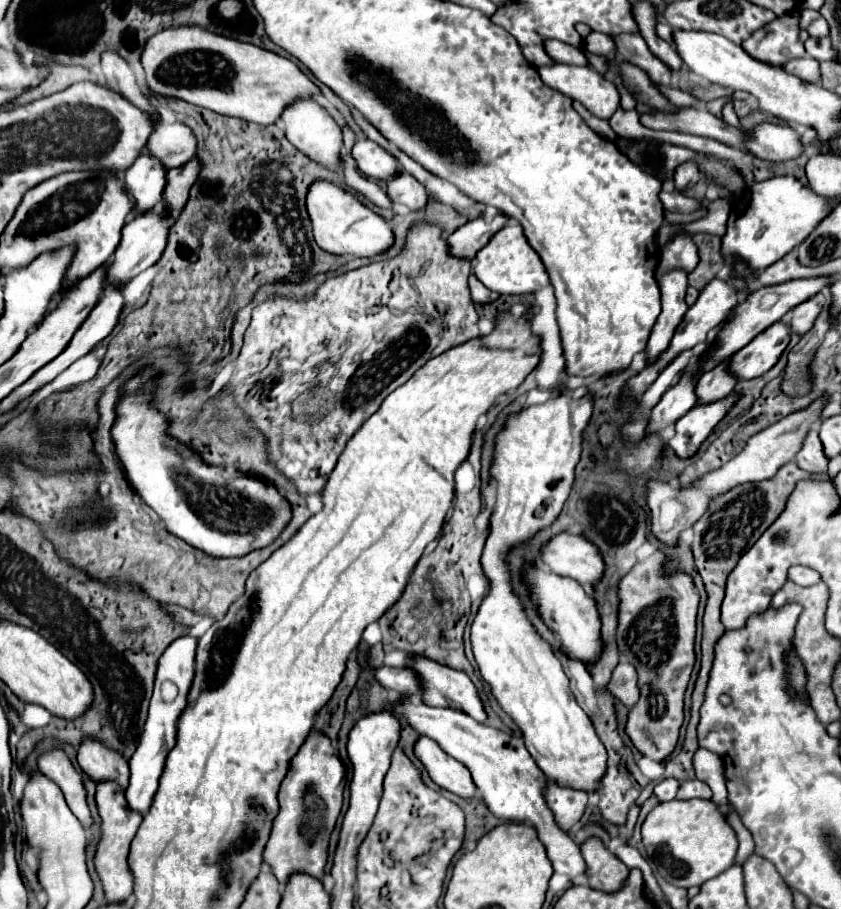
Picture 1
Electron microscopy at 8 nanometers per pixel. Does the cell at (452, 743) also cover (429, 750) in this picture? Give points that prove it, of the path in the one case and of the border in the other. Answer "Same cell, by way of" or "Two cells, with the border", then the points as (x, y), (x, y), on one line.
Two cells, with the border (421, 736), (427, 736), (435, 740), (450, 756), (459, 760), (468, 768), (472, 775), (472, 780), (477, 786), (478, 795)

